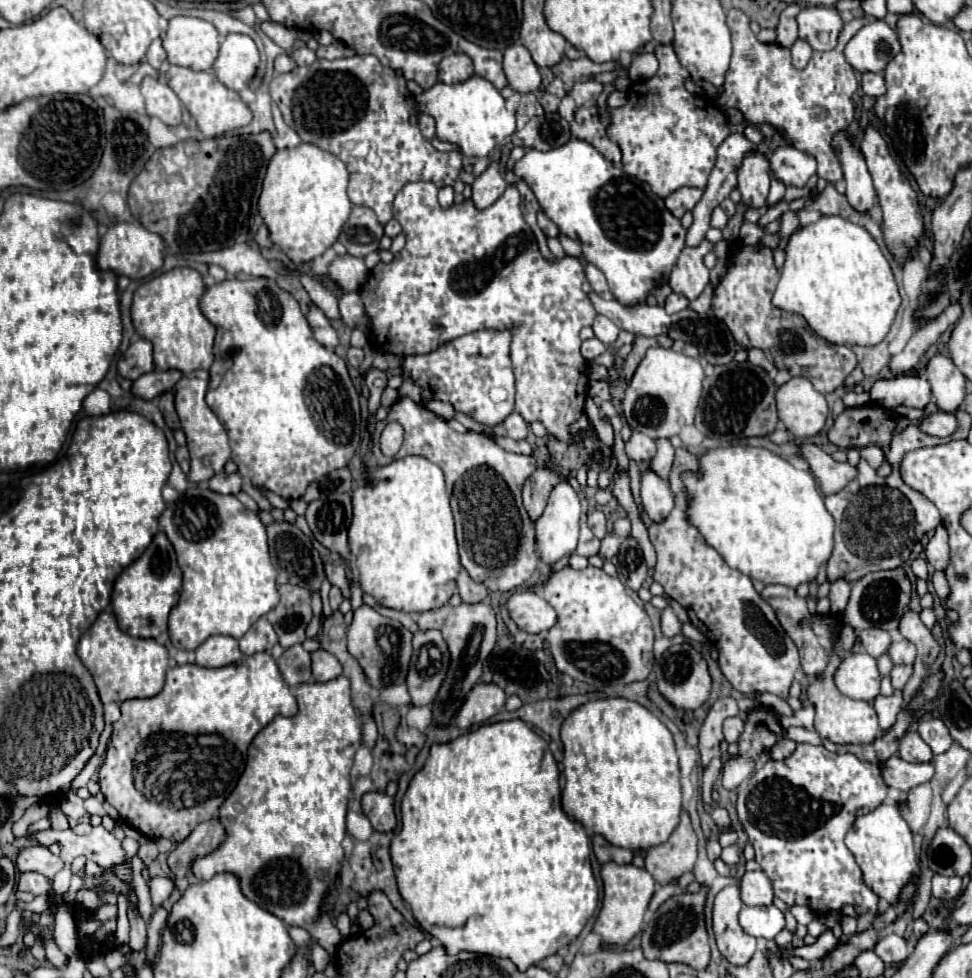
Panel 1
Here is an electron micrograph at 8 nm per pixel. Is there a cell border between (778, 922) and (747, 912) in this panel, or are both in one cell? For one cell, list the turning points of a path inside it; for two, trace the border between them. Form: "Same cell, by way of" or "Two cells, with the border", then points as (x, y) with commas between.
Same cell, by way of (772, 926)

